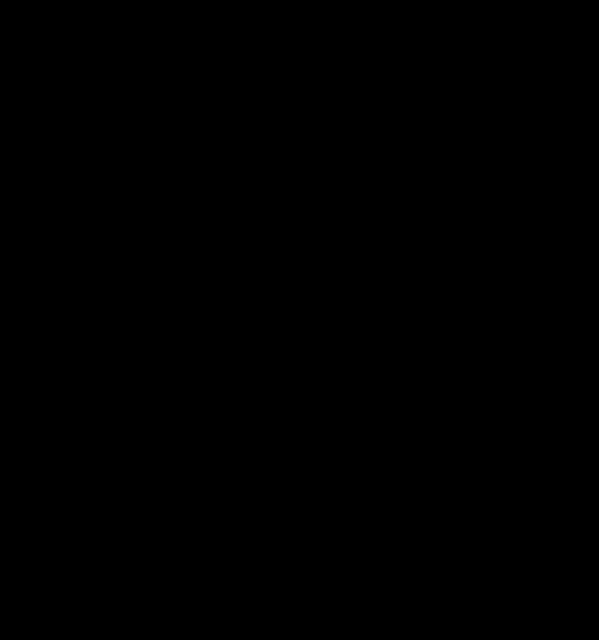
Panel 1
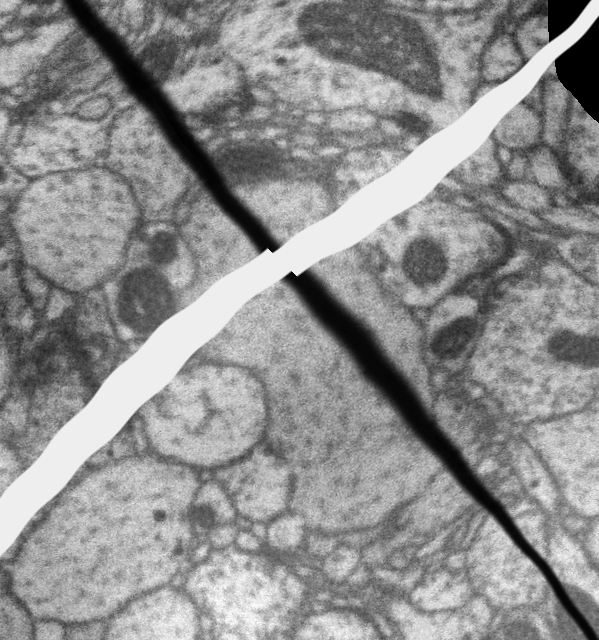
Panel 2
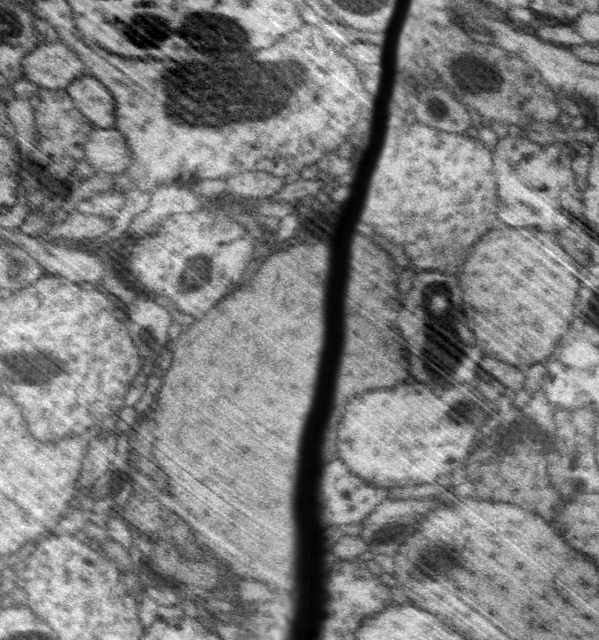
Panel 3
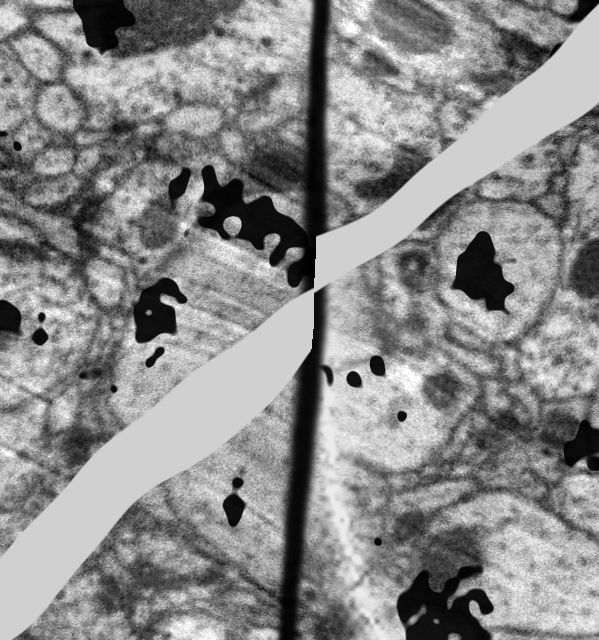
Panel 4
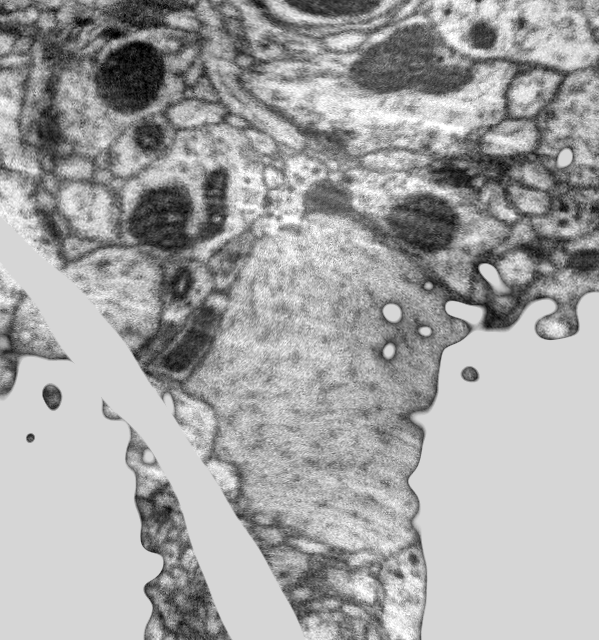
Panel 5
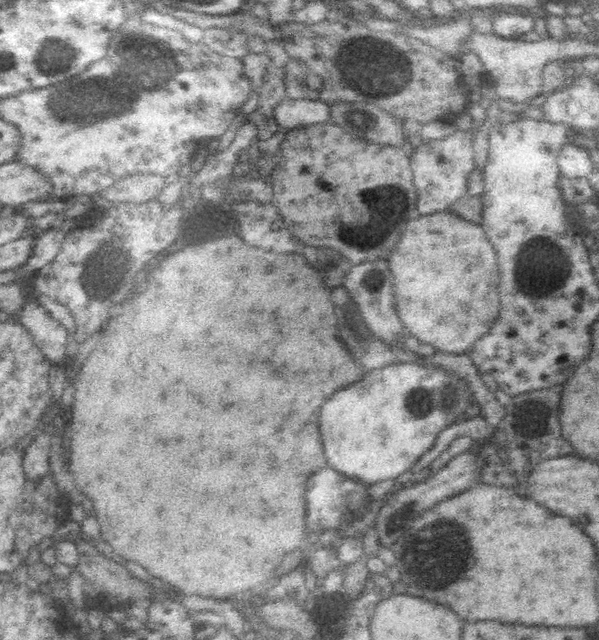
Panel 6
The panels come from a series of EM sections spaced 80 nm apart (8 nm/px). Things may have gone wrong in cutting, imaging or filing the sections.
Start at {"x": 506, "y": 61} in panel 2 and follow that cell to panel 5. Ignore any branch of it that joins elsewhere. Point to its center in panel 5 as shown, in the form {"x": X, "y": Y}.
{"x": 531, "y": 89}

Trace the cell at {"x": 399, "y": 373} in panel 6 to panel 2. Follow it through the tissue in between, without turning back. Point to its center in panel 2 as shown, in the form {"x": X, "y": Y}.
{"x": 207, "y": 416}

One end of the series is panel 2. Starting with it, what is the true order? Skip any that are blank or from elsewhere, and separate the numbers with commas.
2, 3, 4, 6, 5

